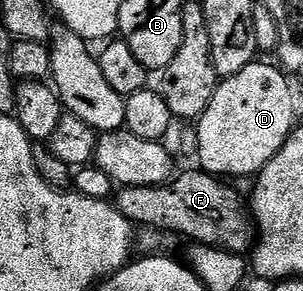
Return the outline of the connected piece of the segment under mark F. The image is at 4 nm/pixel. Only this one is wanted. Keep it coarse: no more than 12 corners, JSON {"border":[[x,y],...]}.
{"border":[[200,169],[118,190],[130,223],[245,253],[250,204]]}

